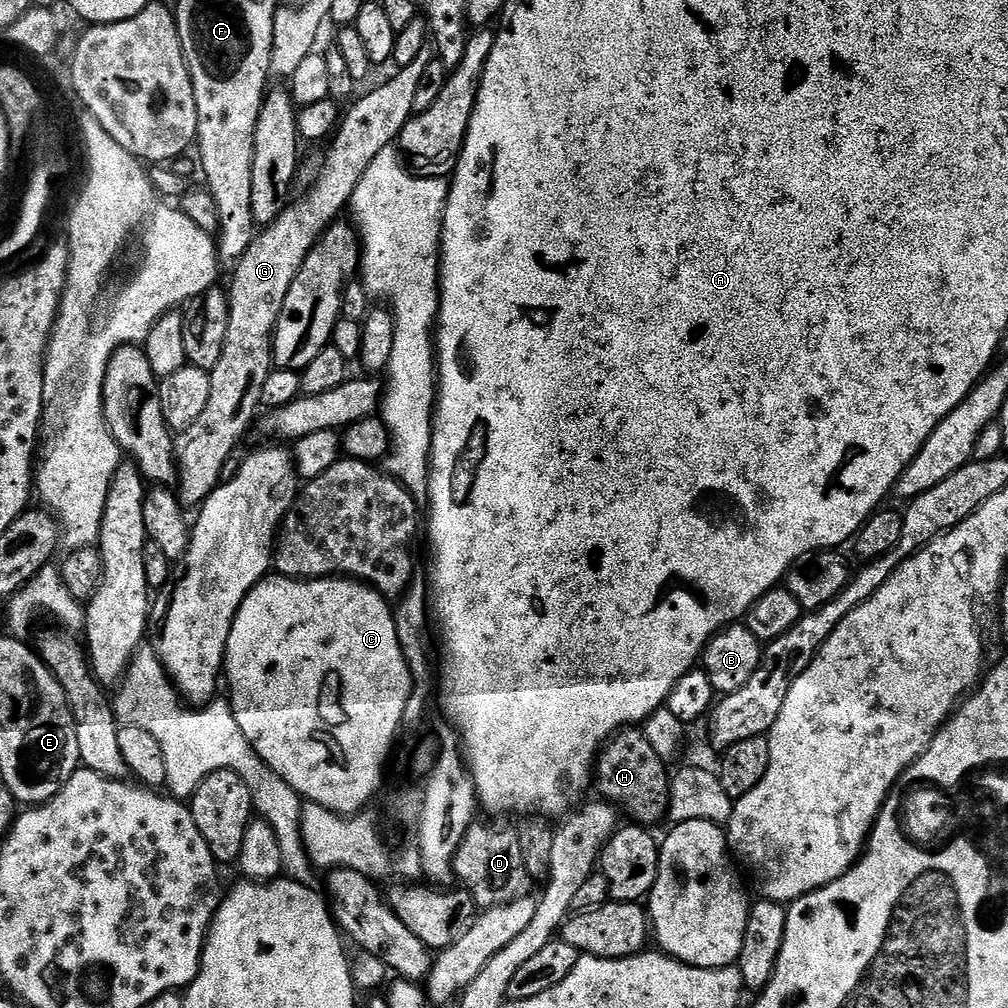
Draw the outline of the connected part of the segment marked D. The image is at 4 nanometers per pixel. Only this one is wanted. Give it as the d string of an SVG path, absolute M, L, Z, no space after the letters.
M474 822L468 827L462 846L458 846L455 879L464 883L461 884L463 891L472 897L477 909L513 904L518 898L529 895L534 887L532 875L526 870L526 862L522 858L519 835L513 829L511 832L508 828L491 828L480 823Z

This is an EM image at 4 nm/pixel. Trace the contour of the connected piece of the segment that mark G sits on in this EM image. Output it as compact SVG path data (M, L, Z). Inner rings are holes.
M426 46L410 66L399 69L397 76L390 77L381 88L366 93L361 100L351 101L352 109L343 113L312 189L304 200L293 199L275 222L261 227L252 237L246 254L231 269L232 285L226 288L230 322L222 358L210 370L210 398L202 414L190 426L179 429L174 440L178 497L182 505L203 505L204 499L220 487L224 463L231 458L236 443L247 434L248 427L251 424L253 427L258 416L256 408L261 407L260 391L274 370L272 335L278 314L282 314L282 302L286 302L286 294L290 294L290 286L310 250L328 227L337 223L336 215L351 205L354 190L358 190L358 182L362 182L362 174L366 174L370 162L399 141L401 130L414 114L412 107L422 70L433 58L433 49Z

